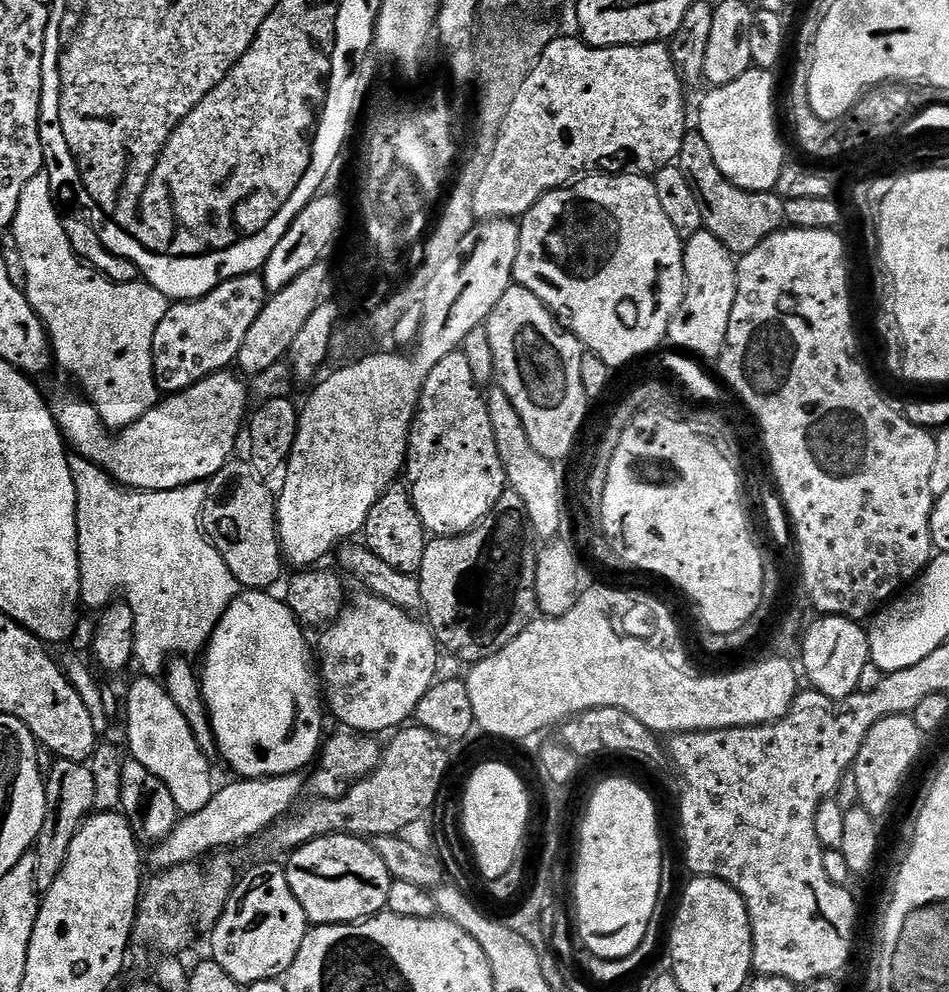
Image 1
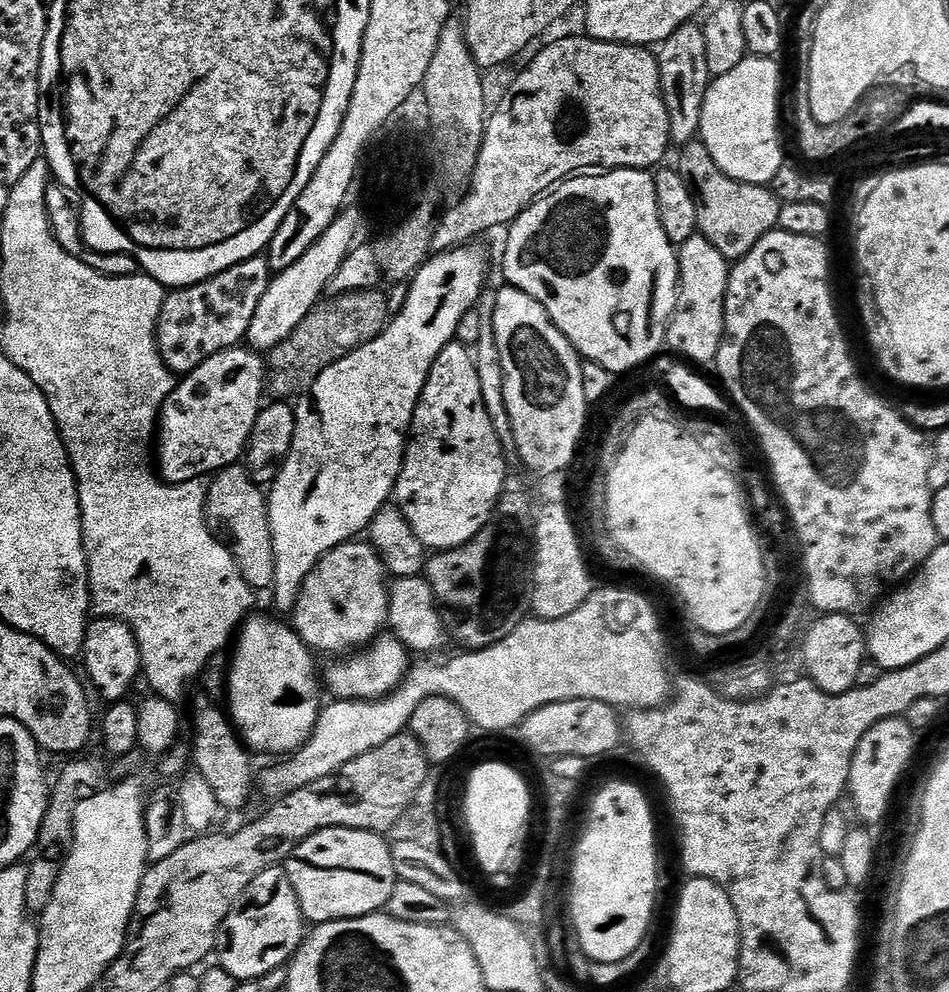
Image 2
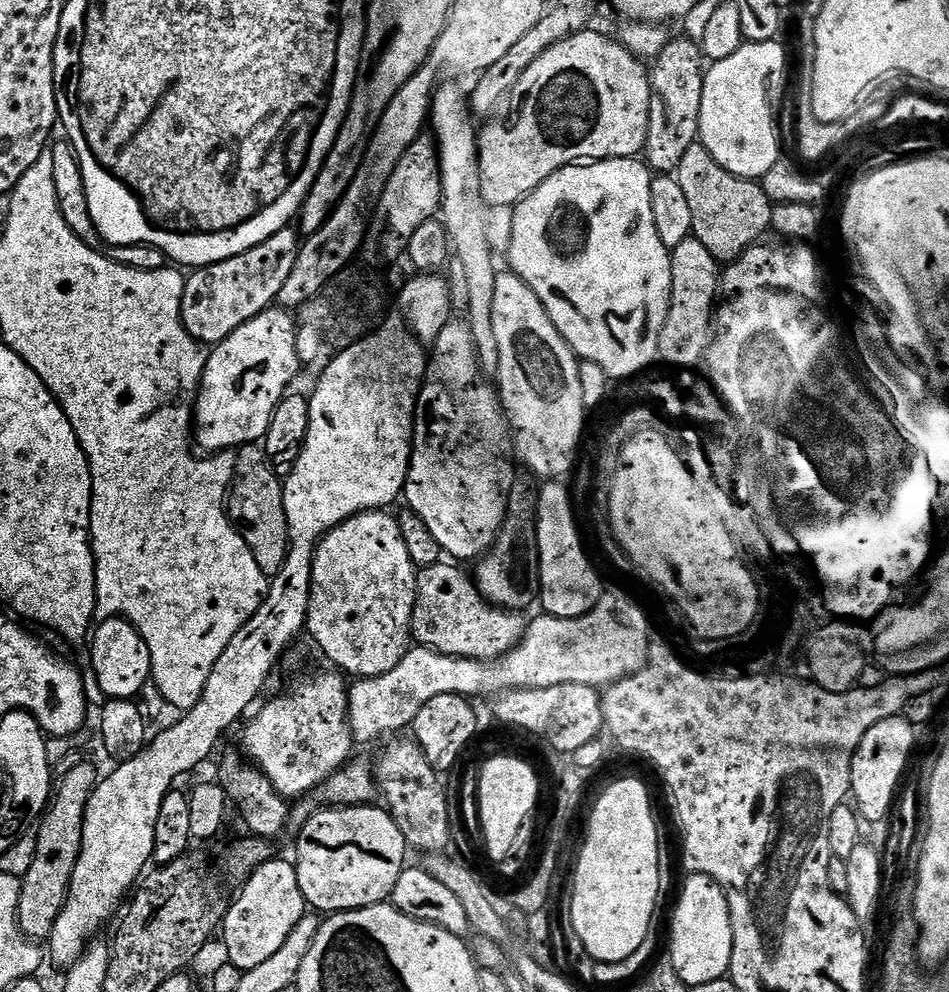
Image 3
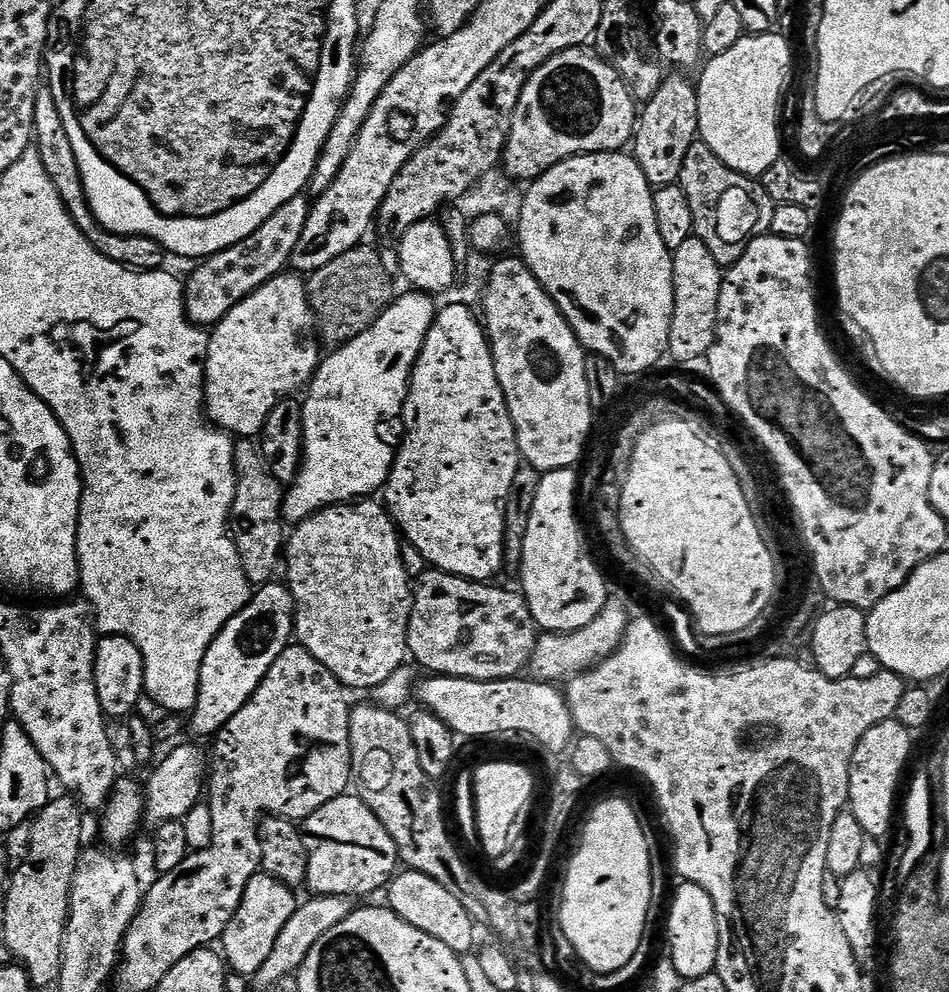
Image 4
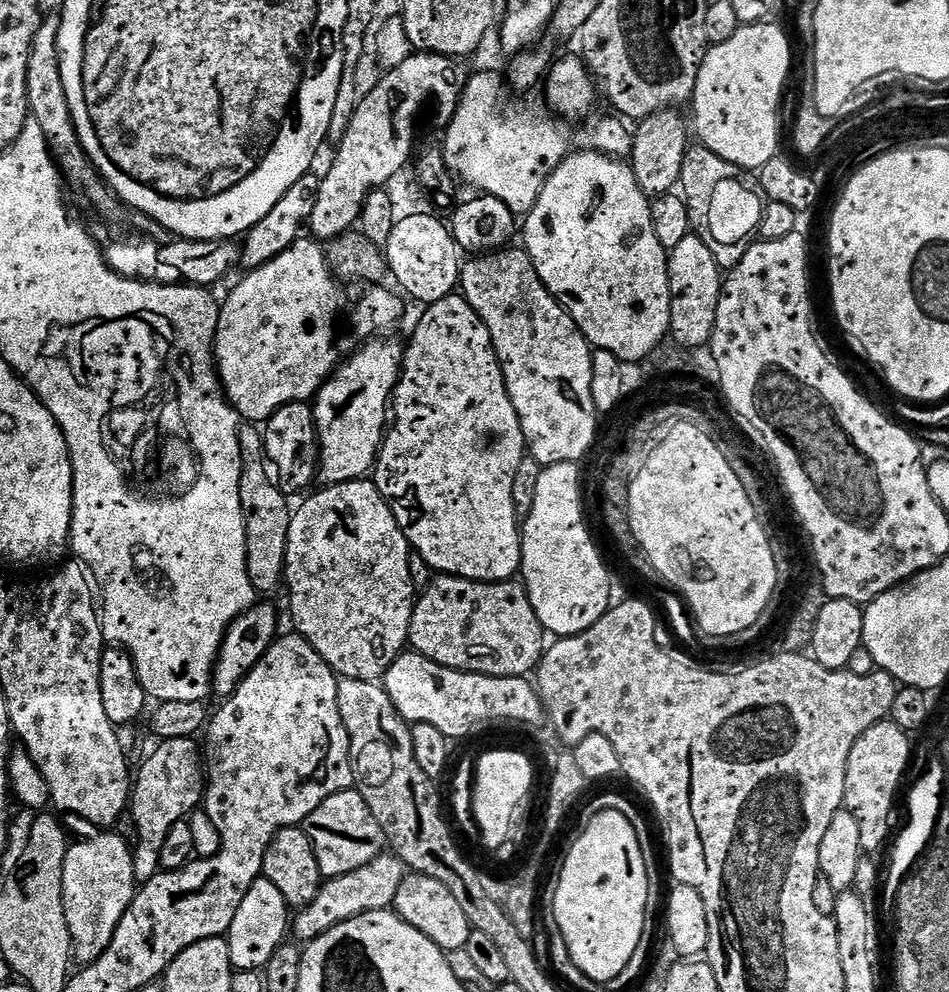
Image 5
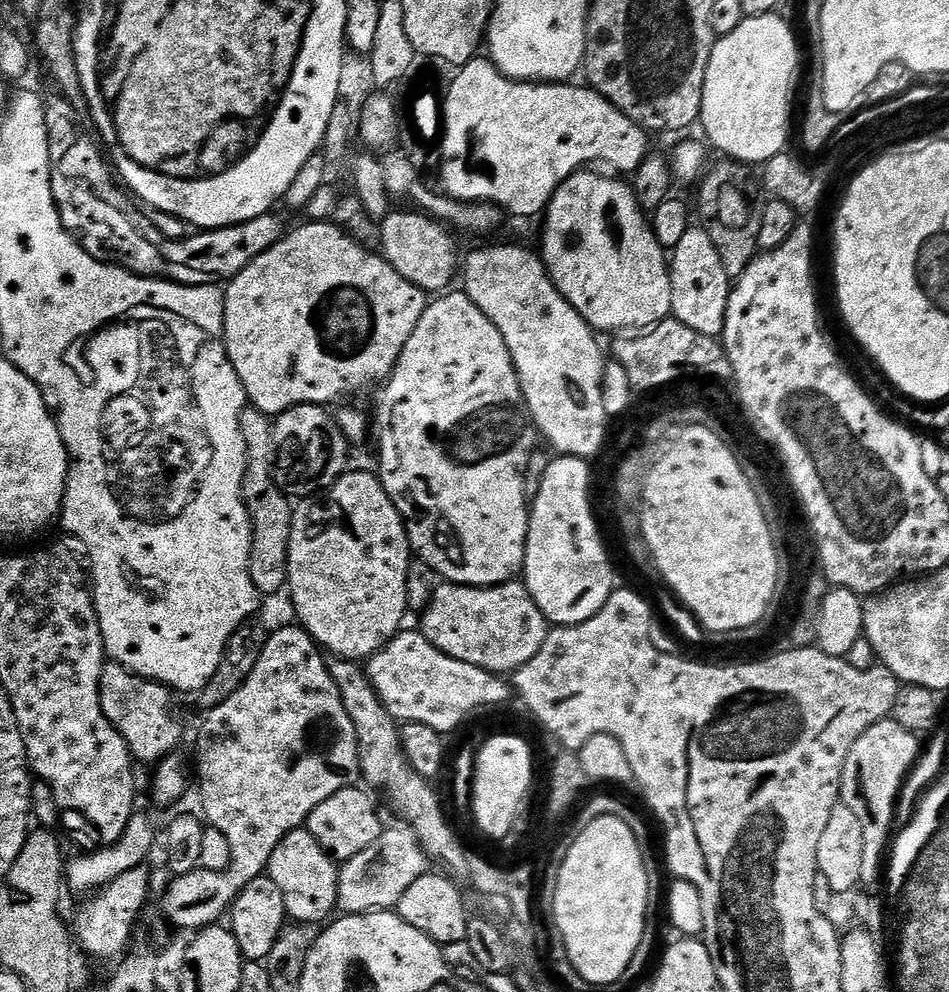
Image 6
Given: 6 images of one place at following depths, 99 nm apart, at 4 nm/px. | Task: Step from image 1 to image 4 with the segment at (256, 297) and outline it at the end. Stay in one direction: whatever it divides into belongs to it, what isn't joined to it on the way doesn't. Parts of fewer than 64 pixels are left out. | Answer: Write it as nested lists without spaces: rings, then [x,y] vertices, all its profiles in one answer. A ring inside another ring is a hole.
[[[301,194],[290,198],[254,234],[250,234],[242,242],[222,250],[218,254],[207,257],[195,265],[184,284],[184,309],[188,311],[188,319],[197,326],[214,326],[238,302],[242,302],[254,290],[281,275],[292,263],[292,251],[302,238],[302,230],[308,221],[310,200]],[[285,267],[285,268],[284,268]]]

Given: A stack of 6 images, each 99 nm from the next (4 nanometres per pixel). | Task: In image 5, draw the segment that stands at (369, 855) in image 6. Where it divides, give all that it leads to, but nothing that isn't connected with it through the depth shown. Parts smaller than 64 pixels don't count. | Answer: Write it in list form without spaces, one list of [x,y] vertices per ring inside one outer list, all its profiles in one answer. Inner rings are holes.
[[[385,852],[366,866],[351,871],[350,874],[327,879],[320,887],[319,894],[305,908],[299,909],[294,916],[294,936],[297,941],[311,942],[318,939],[326,930],[336,924],[346,922],[355,916],[367,912],[385,911],[392,905],[397,896],[398,888],[404,881],[406,866],[392,852]]]

